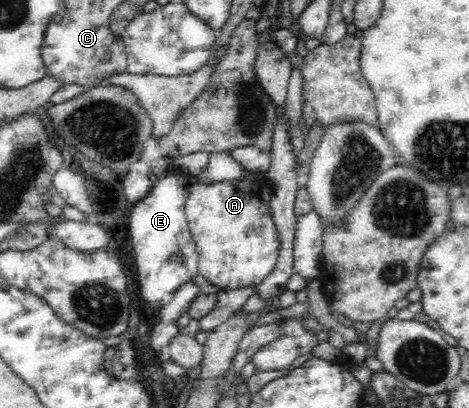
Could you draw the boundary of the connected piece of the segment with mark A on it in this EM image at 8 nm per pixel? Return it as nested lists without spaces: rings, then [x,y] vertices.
[[[248,176],[248,178],[238,178],[238,180],[220,181],[220,182],[196,182],[196,178],[190,184],[190,196],[185,204],[185,215],[187,216],[189,231],[191,232],[193,241],[195,242],[198,256],[199,256],[199,274],[204,276],[210,284],[219,286],[223,290],[240,290],[242,287],[256,287],[273,271],[280,258],[280,250],[282,248],[282,240],[276,219],[272,209],[272,198],[274,196],[274,189],[269,184],[266,176]]]

